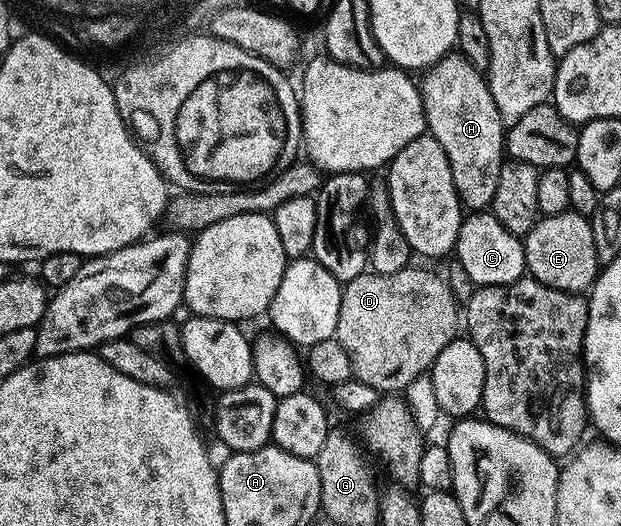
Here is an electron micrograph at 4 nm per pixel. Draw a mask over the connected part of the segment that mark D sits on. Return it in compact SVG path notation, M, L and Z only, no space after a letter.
M409 267L393 273L365 271L343 286L335 338L346 347L346 355L350 355L353 377L370 383L377 394L392 395L406 390L412 381L431 368L442 347L456 336L456 297L451 287L428 269Z

